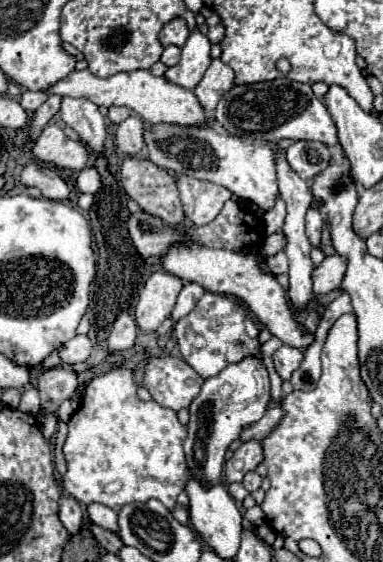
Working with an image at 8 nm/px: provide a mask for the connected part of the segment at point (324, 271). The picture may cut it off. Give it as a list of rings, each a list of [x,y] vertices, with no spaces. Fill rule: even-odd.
[[[337,254],[325,258],[323,264],[317,266],[315,272],[313,272],[315,294],[339,288],[343,276],[345,276],[345,258],[337,258]]]

